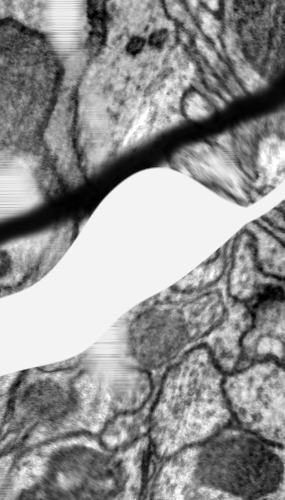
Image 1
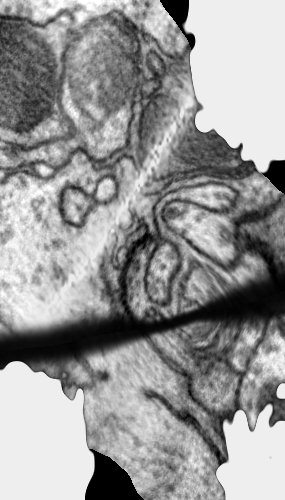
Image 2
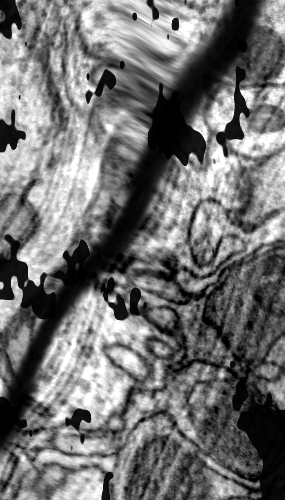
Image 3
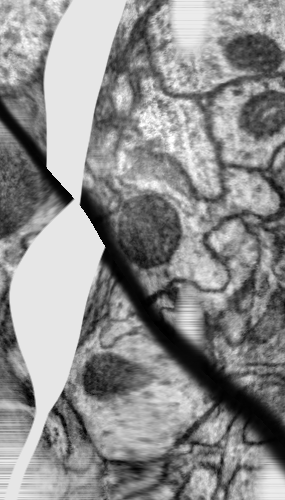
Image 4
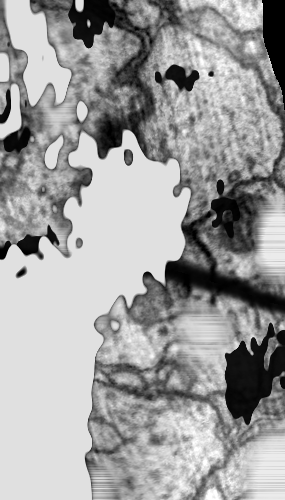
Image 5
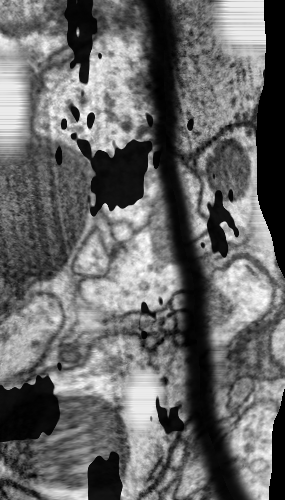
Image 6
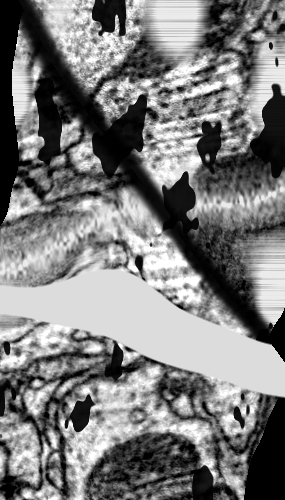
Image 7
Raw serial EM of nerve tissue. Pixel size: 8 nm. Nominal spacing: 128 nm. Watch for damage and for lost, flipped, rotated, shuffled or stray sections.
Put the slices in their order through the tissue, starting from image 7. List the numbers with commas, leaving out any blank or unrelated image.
7, 6, 5, 4, 3, 2, 1

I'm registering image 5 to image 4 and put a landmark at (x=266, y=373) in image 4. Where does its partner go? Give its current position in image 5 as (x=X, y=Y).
(x=283, y=422)

